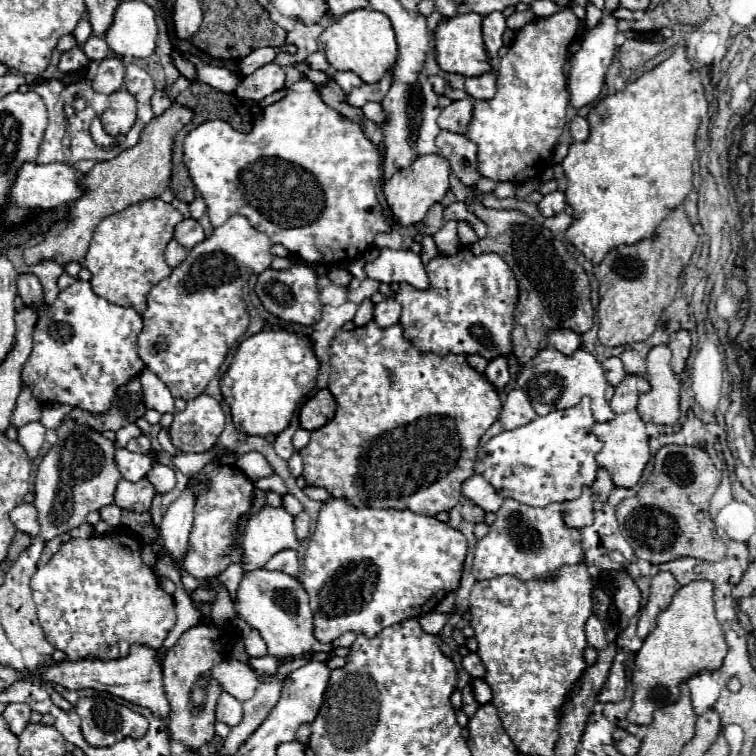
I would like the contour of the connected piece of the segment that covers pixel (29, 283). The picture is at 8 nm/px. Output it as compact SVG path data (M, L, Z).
M20 275L18 277L18 295L22 297L26 307L38 307L44 303L42 285L34 275Z

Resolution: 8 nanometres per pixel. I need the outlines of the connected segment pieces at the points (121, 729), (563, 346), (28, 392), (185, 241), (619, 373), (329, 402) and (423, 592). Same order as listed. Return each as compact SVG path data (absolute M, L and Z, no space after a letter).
M80 697L76 713L82 719L82 735L92 747L112 747L122 739L140 739L148 721L110 697Z
M552 329L548 331L548 347L564 355L572 355L572 351L580 347L580 335L570 329Z
M24 385L16 399L16 409L12 413L12 425L18 429L26 423L40 421L40 417L42 417L42 403L32 395L32 387Z
M184 219L182 223L176 225L174 239L180 245L184 245L186 249L192 249L196 243L200 243L204 239L204 229L200 227L200 223L196 219Z
M608 357L606 361L602 361L602 367L604 367L604 375L606 375L608 383L614 385L614 387L616 387L616 385L624 379L624 375L626 375L624 365L622 365L622 361L620 361L618 357Z
M328 389L318 391L300 409L300 427L314 431L324 427L336 413L336 401Z
M344 499L326 501L318 513L316 529L306 549L302 573L302 587L310 597L310 609L314 613L314 637L320 643L332 643L348 631L374 637L394 623L422 617L424 605L426 613L434 611L446 593L458 589L466 549L466 537L436 517L418 515L408 509L354 507Z

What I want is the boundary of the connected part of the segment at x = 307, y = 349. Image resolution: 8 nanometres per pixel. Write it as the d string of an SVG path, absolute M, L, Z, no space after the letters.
M284 329L260 331L246 337L232 359L230 369L220 381L224 401L230 405L232 421L246 435L278 435L284 431L298 403L316 387L318 359L308 337L298 337Z

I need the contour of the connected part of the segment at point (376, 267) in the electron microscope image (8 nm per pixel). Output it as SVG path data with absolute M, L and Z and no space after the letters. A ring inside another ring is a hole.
M380 249L380 257L366 265L366 275L380 283L408 283L420 291L428 289L424 263L410 249Z

